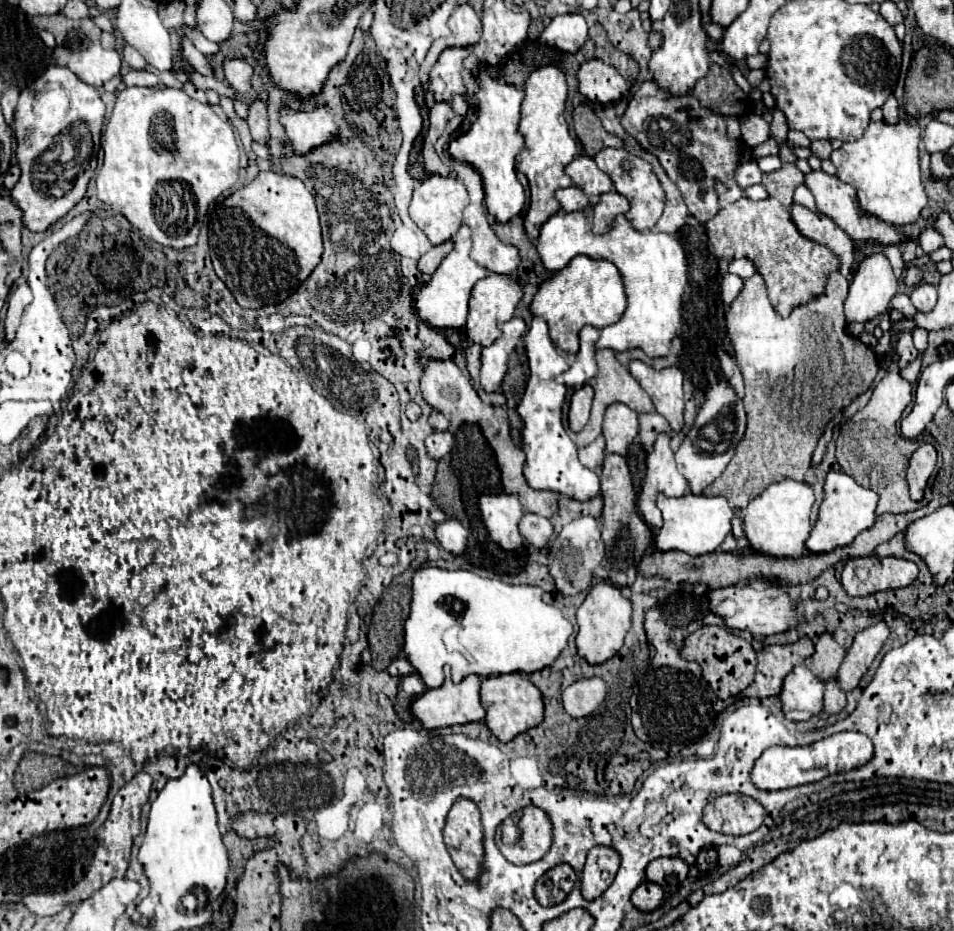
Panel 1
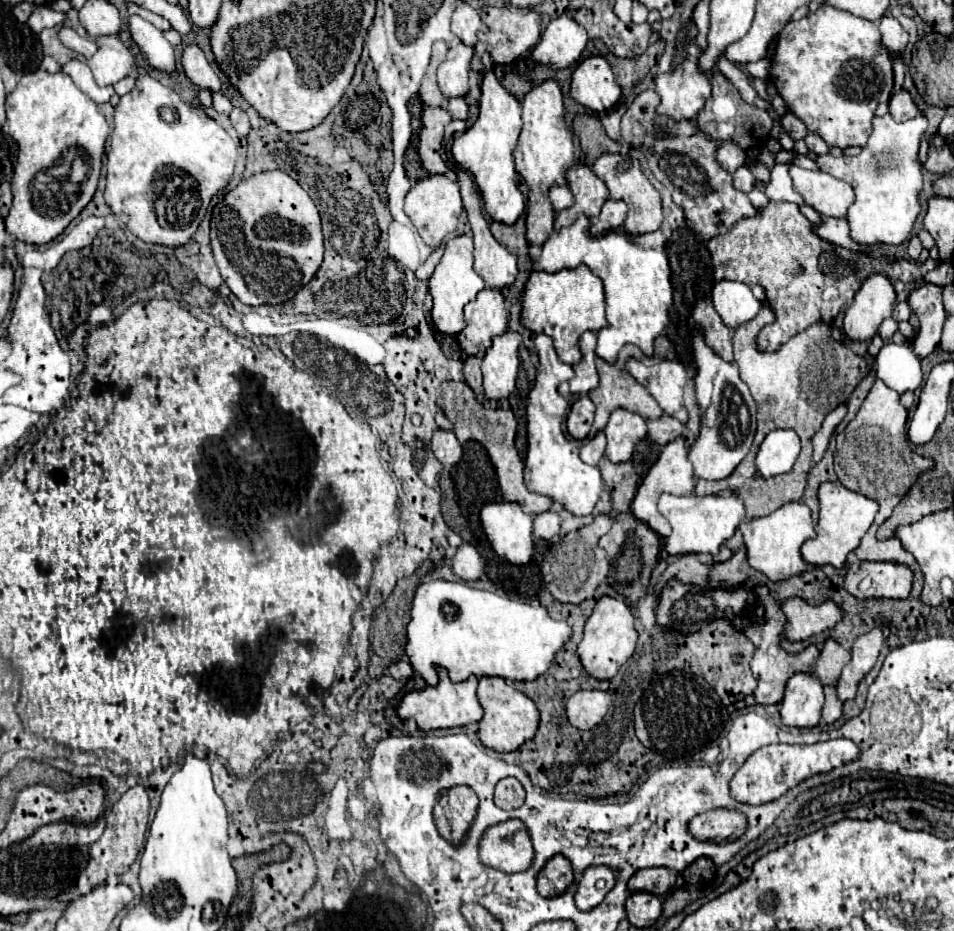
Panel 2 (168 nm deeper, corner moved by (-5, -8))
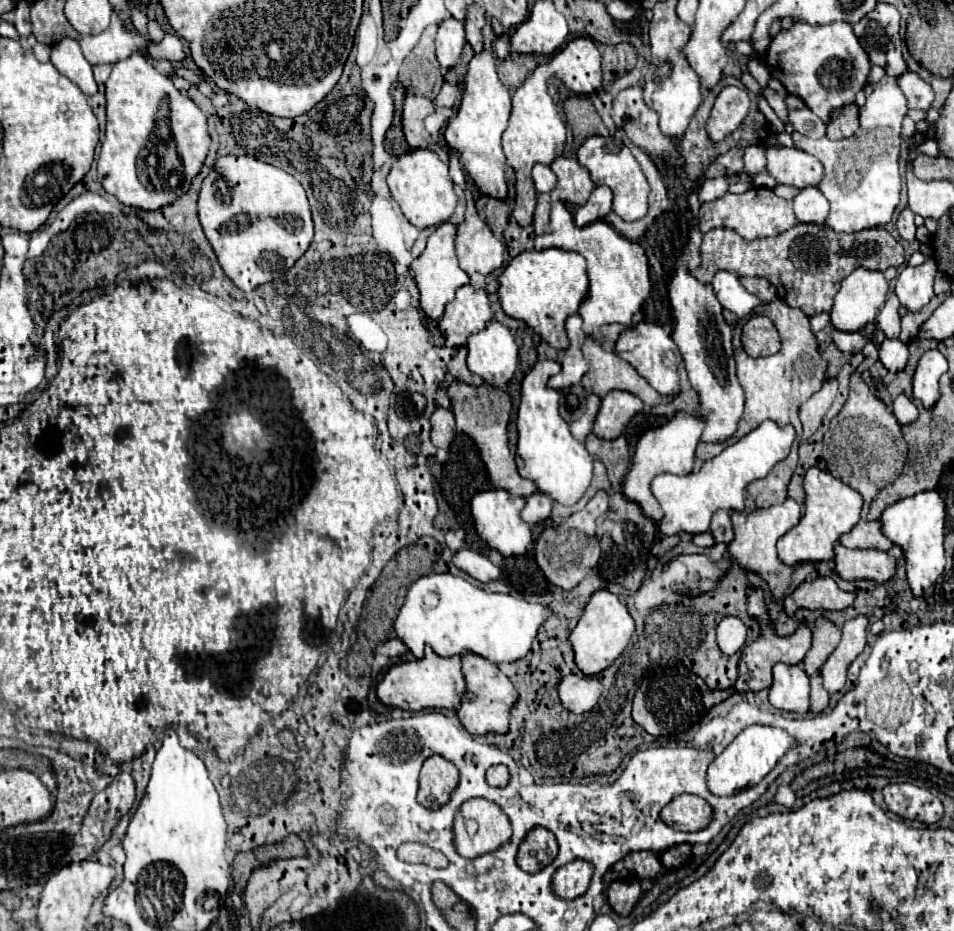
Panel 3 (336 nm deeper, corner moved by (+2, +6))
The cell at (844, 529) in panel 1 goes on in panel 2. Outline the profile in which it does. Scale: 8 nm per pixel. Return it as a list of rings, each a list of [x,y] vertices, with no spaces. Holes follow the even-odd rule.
[[[830,481],[820,485],[818,501],[820,501],[820,517],[816,523],[816,537],[808,539],[802,545],[800,549],[802,559],[816,567],[824,567],[824,565],[832,565],[836,569],[844,567],[846,555],[858,547],[860,539],[872,525],[874,515],[878,513],[878,503],[860,493],[846,489],[842,483],[830,483]]]

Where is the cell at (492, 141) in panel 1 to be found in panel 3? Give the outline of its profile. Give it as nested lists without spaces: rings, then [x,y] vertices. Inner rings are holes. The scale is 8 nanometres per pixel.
[[[487,23],[483,29],[483,51],[475,55],[467,65],[467,81],[465,81],[465,93],[461,99],[461,107],[455,117],[449,119],[445,129],[447,145],[455,151],[459,151],[459,159],[469,171],[473,183],[481,191],[481,195],[505,199],[507,197],[507,179],[505,179],[505,155],[501,149],[501,135],[507,129],[507,121],[511,115],[511,93],[507,87],[501,85],[497,71],[495,71],[495,59],[493,59],[493,41],[495,33],[491,25]]]

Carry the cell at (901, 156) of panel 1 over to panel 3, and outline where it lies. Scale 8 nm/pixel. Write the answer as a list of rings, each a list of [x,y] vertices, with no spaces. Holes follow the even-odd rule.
[[[885,75],[875,83],[873,93],[867,97],[865,107],[861,109],[859,129],[853,137],[831,141],[827,137],[811,139],[801,133],[793,133],[795,147],[815,155],[825,167],[825,181],[819,189],[825,193],[831,203],[827,225],[833,231],[855,233],[873,227],[885,227],[901,201],[901,175],[899,175],[899,157],[901,157],[901,123],[907,117],[907,101],[893,77]]]

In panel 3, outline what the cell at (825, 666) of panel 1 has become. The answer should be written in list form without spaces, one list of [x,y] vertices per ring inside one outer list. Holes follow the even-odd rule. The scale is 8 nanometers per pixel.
[[[819,617],[815,621],[815,629],[813,629],[813,645],[803,659],[805,671],[809,675],[817,673],[823,667],[823,663],[827,661],[827,657],[835,651],[839,641],[841,641],[841,631],[825,617]]]

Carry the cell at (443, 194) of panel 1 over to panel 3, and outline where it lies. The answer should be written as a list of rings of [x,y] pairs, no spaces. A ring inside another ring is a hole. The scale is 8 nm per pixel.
[[[415,149],[415,151],[401,155],[387,177],[387,185],[391,189],[393,199],[399,203],[403,215],[417,229],[441,225],[441,223],[449,221],[449,217],[455,211],[457,195],[453,191],[453,181],[449,177],[449,169],[445,163],[439,161],[437,153],[433,153],[429,149]]]

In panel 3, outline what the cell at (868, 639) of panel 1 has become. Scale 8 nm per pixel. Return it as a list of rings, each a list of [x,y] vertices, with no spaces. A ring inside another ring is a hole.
[[[859,615],[851,621],[845,621],[845,625],[841,629],[843,631],[841,643],[829,655],[829,661],[821,669],[823,685],[829,693],[837,693],[845,687],[845,677],[847,677],[849,665],[865,649],[867,627],[869,627],[869,619],[865,615]]]

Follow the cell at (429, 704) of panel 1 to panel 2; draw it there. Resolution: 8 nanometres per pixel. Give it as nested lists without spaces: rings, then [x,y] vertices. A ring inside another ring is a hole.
[[[438,667],[438,685],[426,685],[420,691],[410,691],[402,697],[402,701],[398,703],[396,711],[398,717],[402,721],[406,719],[414,719],[416,725],[422,731],[432,731],[432,729],[450,729],[450,727],[462,727],[474,721],[482,719],[482,705],[476,697],[476,687],[478,687],[478,679],[474,675],[470,675],[466,681],[462,683],[452,683],[448,673],[444,669]]]

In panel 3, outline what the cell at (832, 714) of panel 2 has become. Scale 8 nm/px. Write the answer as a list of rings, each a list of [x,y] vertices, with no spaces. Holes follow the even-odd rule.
[[[817,673],[817,675],[811,677],[811,707],[809,707],[809,709],[811,709],[813,713],[821,713],[827,705],[829,705],[829,693],[825,691],[823,679],[821,679],[821,675]]]

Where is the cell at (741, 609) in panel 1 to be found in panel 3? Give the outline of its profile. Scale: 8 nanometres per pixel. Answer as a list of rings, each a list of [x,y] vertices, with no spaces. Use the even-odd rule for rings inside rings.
[[[817,577],[815,581],[801,583],[789,597],[785,597],[783,607],[785,607],[785,613],[793,617],[799,609],[843,611],[853,601],[855,601],[855,595],[841,591],[831,577]]]

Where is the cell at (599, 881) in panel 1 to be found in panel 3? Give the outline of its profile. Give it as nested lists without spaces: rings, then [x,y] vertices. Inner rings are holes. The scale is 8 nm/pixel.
[[[577,859],[577,861],[563,865],[561,869],[557,869],[553,877],[555,895],[559,895],[561,899],[581,897],[589,889],[593,873],[595,873],[595,867],[589,861]]]

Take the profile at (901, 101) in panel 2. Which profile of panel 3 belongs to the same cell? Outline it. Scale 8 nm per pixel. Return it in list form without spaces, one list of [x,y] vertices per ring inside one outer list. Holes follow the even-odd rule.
[[[907,71],[907,73],[899,75],[897,85],[905,93],[905,97],[909,101],[909,109],[925,109],[927,111],[931,107],[933,91],[917,73]]]

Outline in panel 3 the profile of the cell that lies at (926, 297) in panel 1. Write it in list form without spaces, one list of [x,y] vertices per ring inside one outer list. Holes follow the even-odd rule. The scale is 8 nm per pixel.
[[[929,257],[919,267],[905,267],[895,285],[895,295],[907,311],[921,311],[933,299],[933,285],[937,275],[937,263]]]

